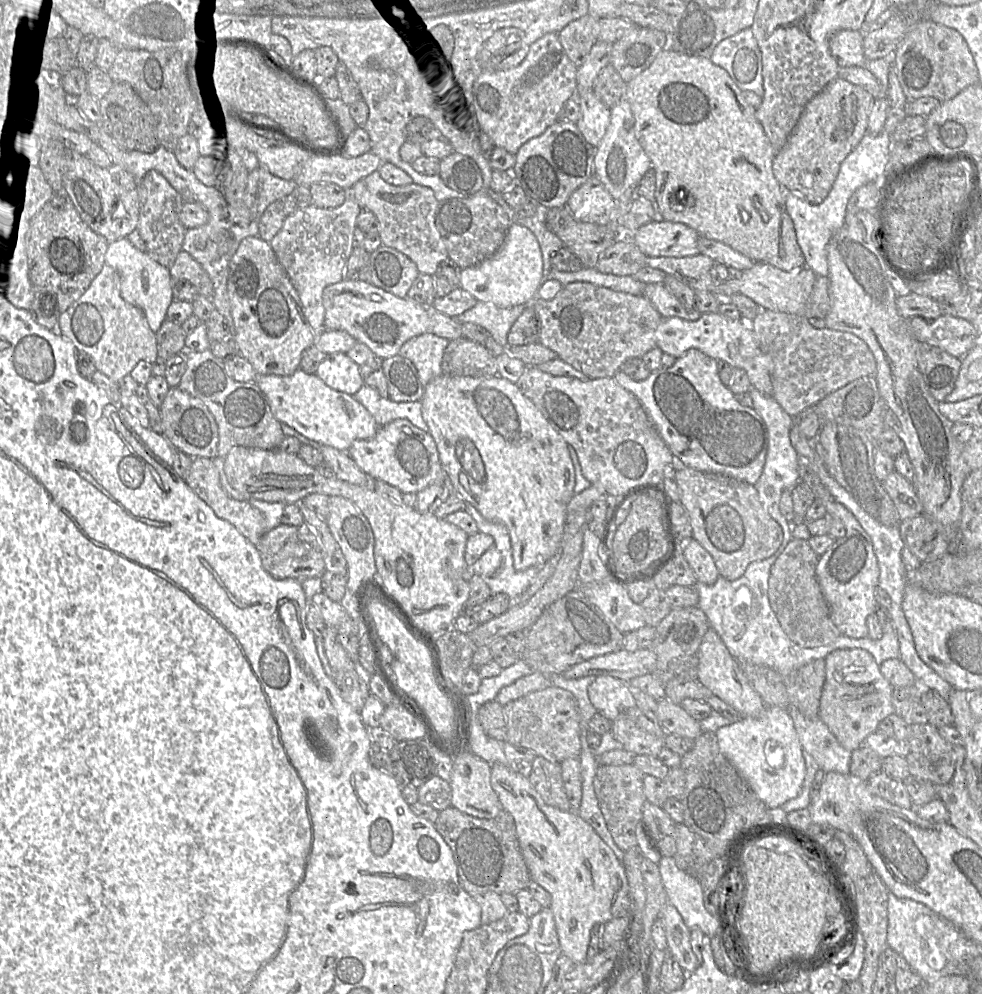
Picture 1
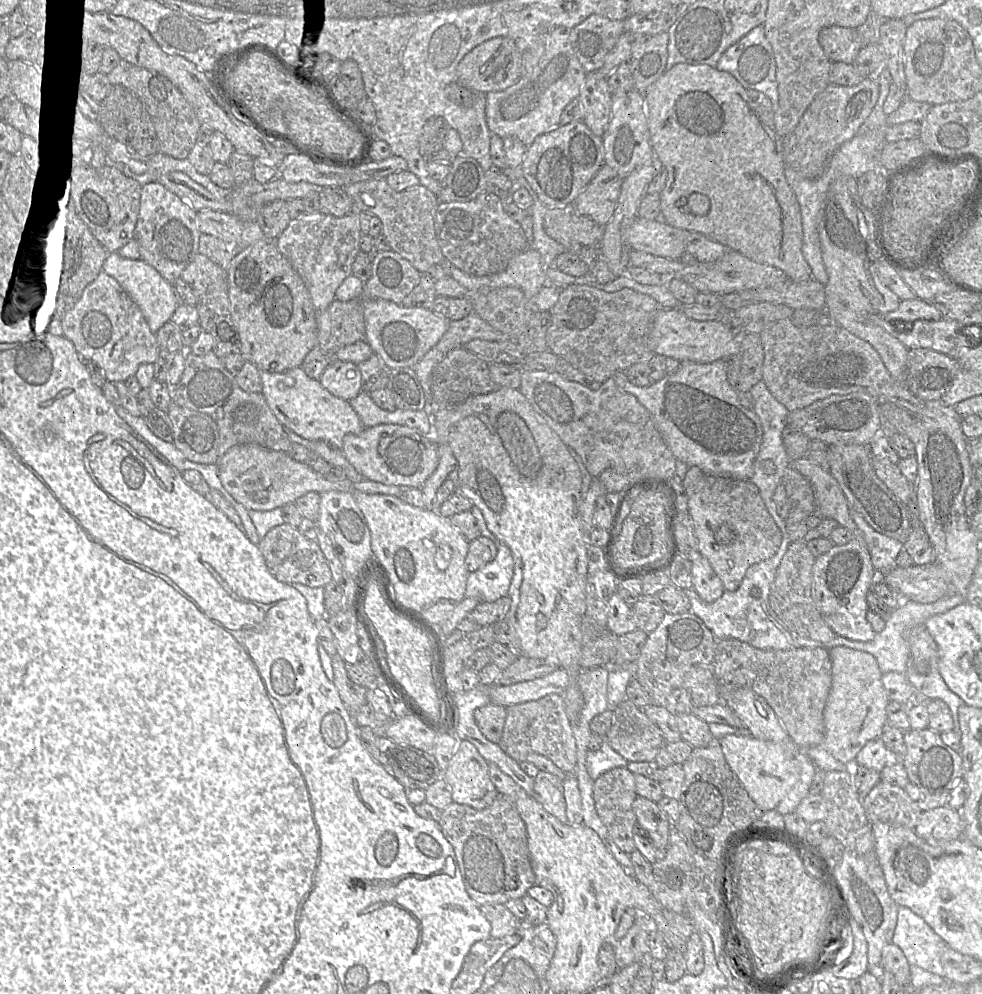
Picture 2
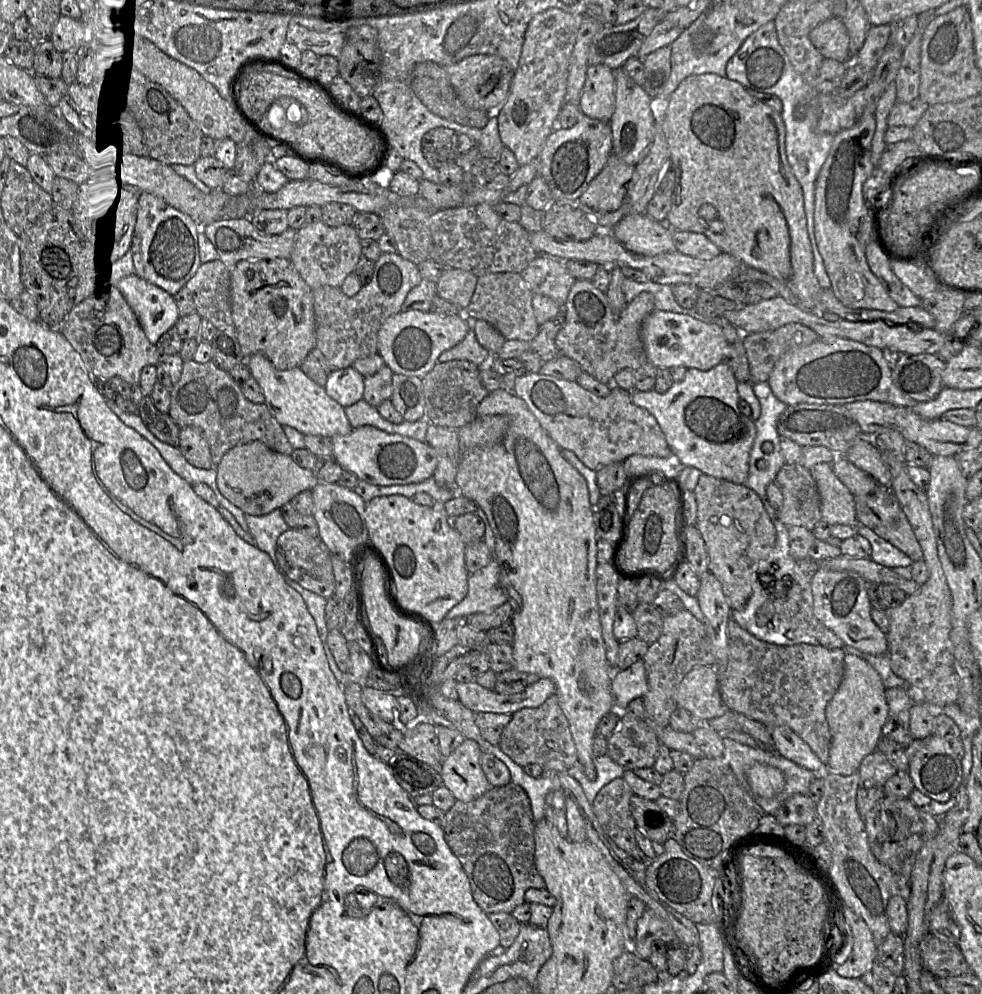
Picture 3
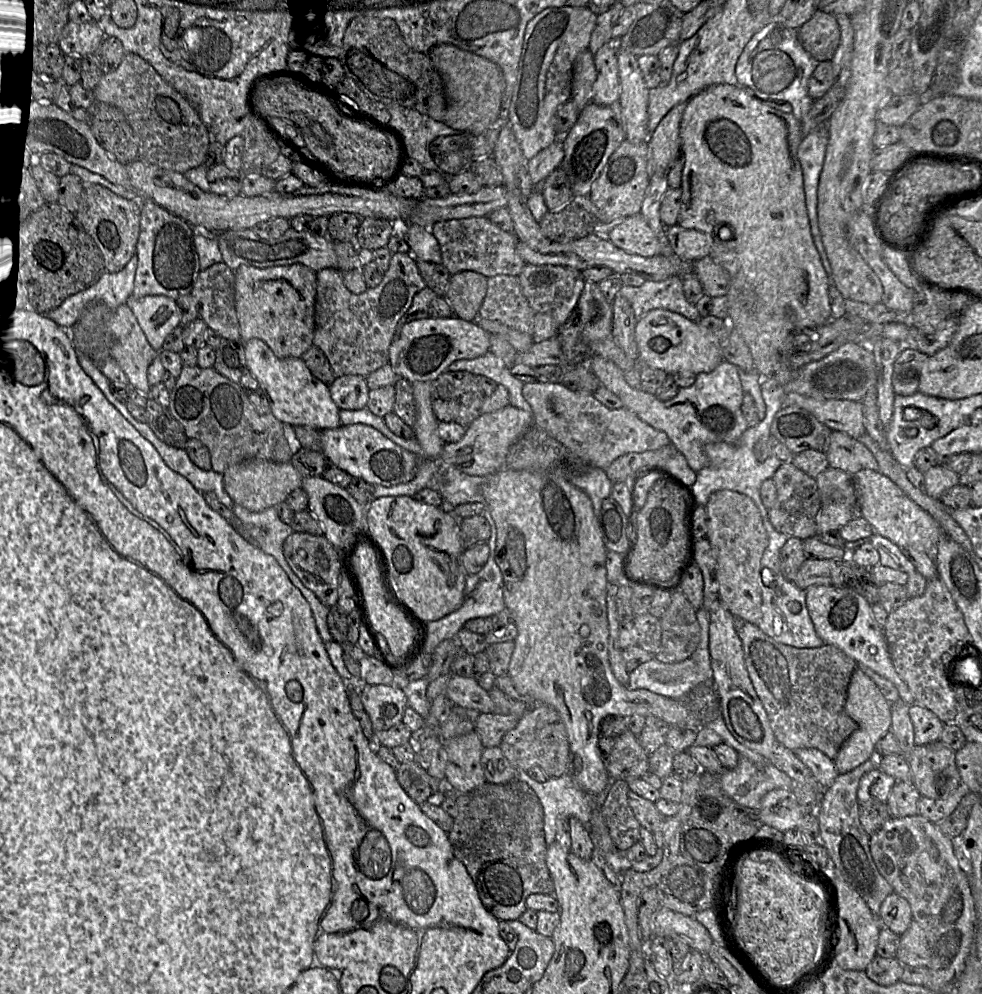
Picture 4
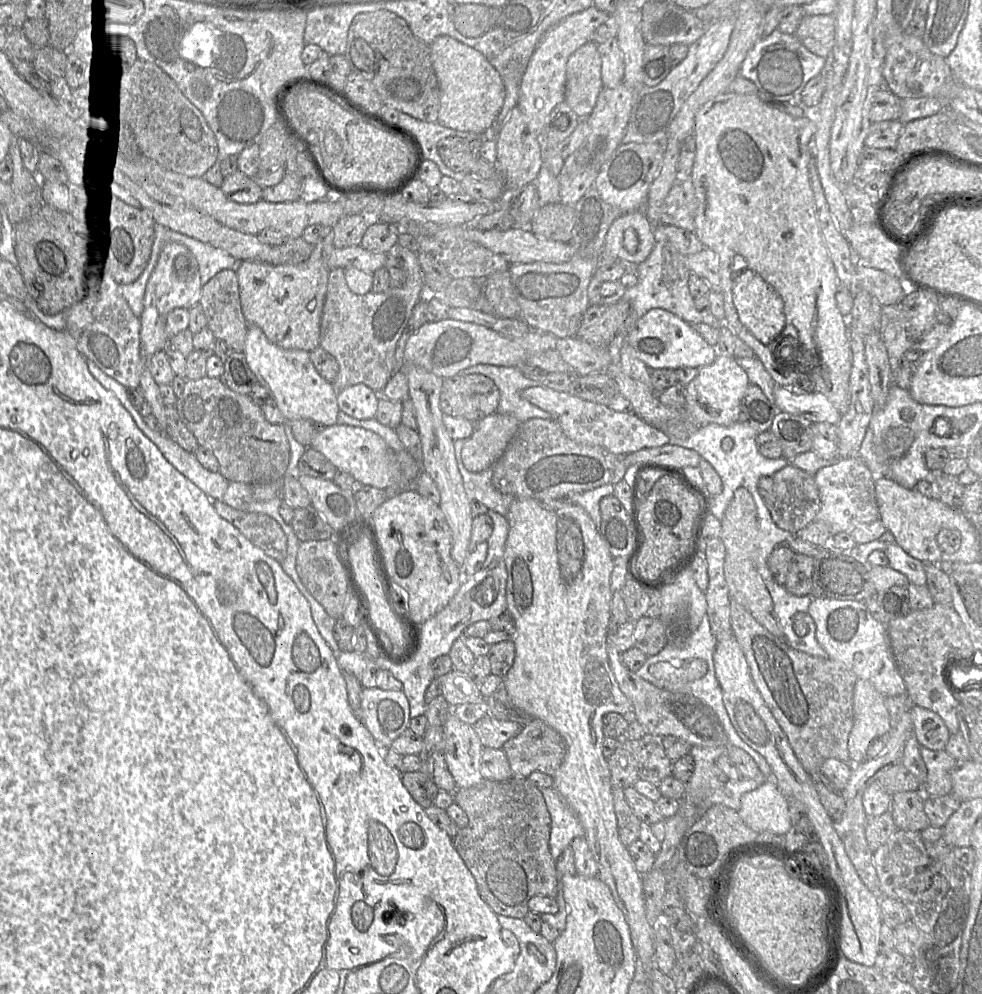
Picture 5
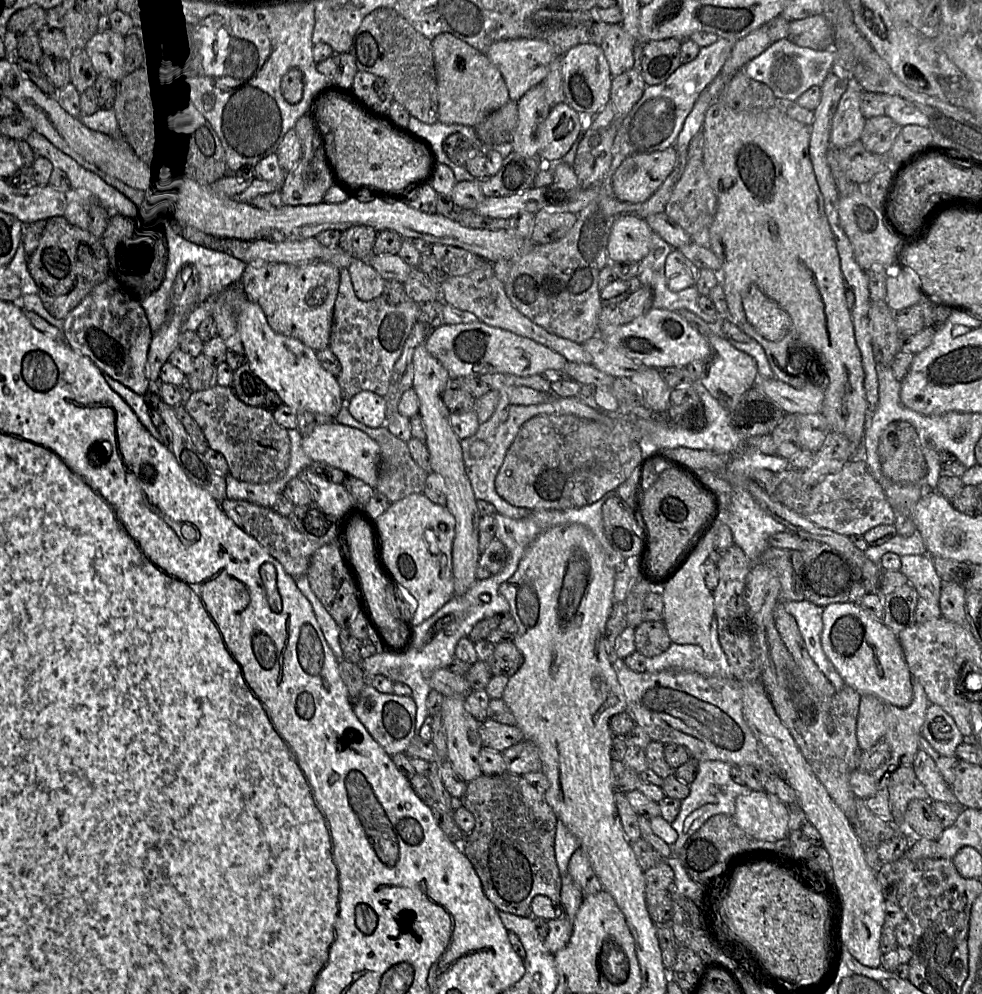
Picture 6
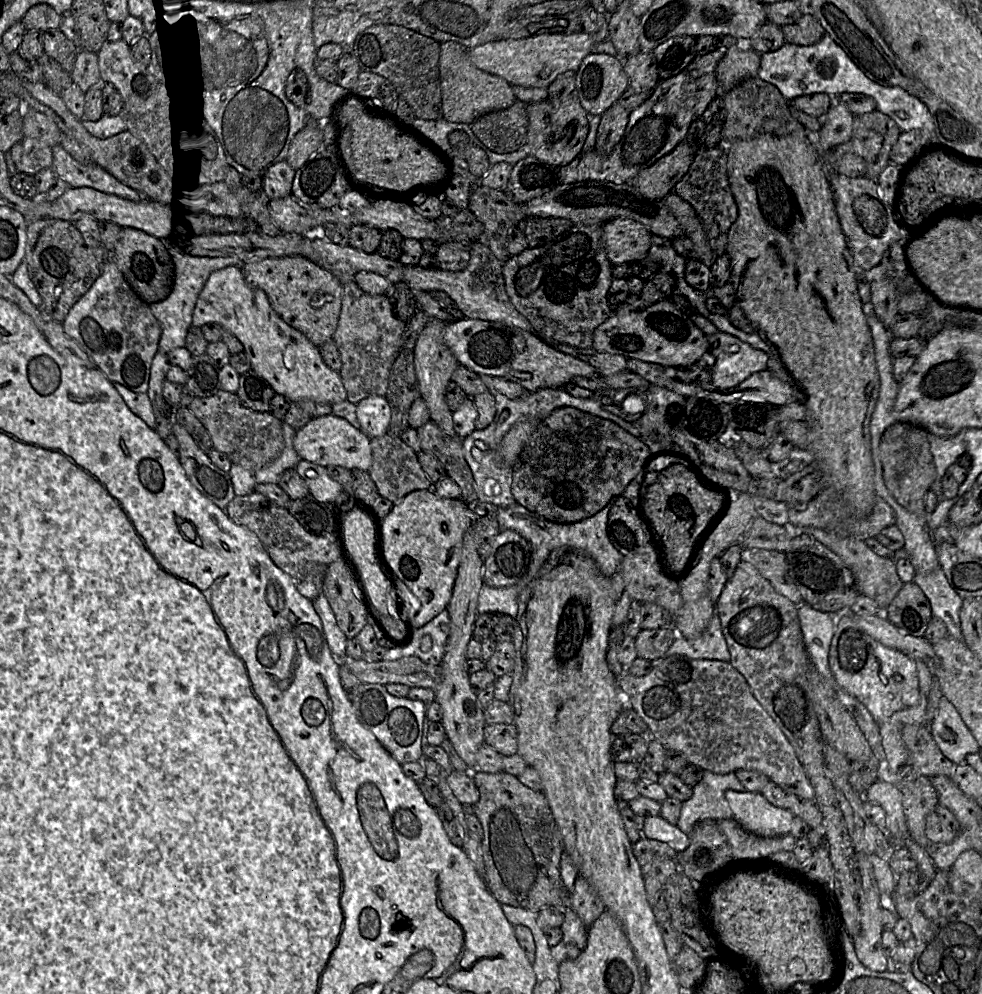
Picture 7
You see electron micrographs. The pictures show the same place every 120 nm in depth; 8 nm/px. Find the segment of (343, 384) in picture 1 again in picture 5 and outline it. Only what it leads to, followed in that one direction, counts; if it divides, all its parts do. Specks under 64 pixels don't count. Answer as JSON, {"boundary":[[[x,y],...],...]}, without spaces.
{"boundary":[[[359,383],[337,394],[339,409],[356,419],[375,418],[380,394],[369,386]]]}

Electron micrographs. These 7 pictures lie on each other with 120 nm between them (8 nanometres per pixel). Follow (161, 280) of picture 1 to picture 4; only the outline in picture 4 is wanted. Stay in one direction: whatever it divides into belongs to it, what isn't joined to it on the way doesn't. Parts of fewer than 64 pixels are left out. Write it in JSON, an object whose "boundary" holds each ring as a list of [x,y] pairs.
{"boundary":[[[131,295],[125,304],[131,309],[149,344],[157,352],[162,350],[167,335],[181,325],[181,313],[176,301],[167,296],[136,298]]]}

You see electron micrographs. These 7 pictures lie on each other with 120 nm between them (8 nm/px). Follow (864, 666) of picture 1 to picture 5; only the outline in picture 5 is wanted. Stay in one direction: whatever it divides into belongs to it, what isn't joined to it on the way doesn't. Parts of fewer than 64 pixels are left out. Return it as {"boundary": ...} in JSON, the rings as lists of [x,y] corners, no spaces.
{"boundary":[[[858,679],[853,695],[853,727],[848,738],[851,764],[859,764],[867,758],[871,742],[886,736],[890,730],[890,715],[886,697],[865,679]]]}

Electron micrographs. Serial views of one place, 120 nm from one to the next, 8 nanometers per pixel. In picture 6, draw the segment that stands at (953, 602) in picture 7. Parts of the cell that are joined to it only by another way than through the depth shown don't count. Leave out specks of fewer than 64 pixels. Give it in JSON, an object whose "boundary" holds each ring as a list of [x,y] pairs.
{"boundary":[[[929,554],[901,556],[900,572],[908,578],[920,597],[939,604],[942,580]]]}

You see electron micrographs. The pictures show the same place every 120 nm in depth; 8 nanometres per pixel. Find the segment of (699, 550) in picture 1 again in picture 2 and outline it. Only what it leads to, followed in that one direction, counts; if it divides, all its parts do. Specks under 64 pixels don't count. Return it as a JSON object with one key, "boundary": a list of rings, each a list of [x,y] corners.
{"boundary":[[[701,555],[691,563],[691,575],[693,589],[703,601],[712,603],[724,593],[722,581],[704,556]]]}

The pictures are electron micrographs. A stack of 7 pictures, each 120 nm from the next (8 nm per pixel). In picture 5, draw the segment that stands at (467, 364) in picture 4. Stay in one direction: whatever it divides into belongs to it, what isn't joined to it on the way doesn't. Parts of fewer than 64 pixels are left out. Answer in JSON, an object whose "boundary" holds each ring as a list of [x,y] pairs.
{"boundary":[[[477,364],[468,367],[458,375],[482,374],[492,379],[500,391],[500,402],[496,413],[514,416],[520,423],[532,418],[553,419],[549,412],[531,404],[521,397],[521,392],[530,387],[541,385],[526,378],[520,367],[495,366]]]}

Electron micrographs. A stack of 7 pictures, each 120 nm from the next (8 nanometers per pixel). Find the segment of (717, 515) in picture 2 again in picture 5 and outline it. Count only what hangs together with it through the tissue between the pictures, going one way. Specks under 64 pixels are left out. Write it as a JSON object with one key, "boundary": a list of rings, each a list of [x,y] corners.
{"boundary":[[[739,487],[721,520],[719,539],[726,550],[724,575],[729,588],[730,601],[734,600],[748,610],[756,621],[777,638],[783,637],[768,589],[758,573],[759,523],[755,502],[749,491]]]}

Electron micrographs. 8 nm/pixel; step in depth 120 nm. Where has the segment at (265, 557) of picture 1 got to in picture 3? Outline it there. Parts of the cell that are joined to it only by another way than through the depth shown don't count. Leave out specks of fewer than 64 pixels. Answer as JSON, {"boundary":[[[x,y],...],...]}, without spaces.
{"boundary":[[[289,528],[278,537],[276,542],[276,566],[283,577],[288,577],[303,588],[326,599],[335,592],[331,555],[331,551],[319,536],[309,536],[298,529]]]}

